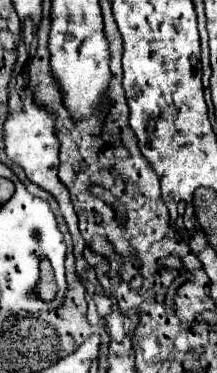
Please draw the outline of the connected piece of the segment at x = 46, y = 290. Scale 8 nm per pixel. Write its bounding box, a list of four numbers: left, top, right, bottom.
[36,259,56,301]

